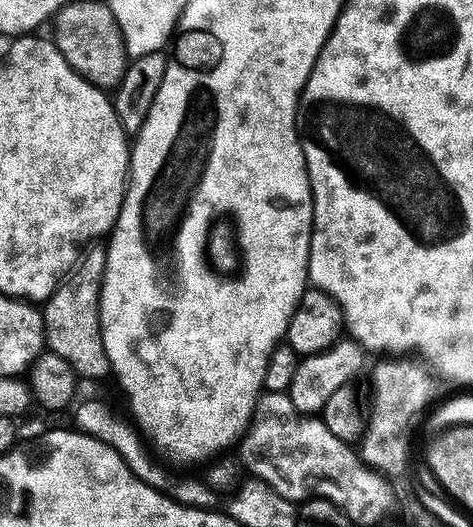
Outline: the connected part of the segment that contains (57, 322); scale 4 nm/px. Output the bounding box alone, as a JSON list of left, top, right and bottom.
[42,244,111,379]

